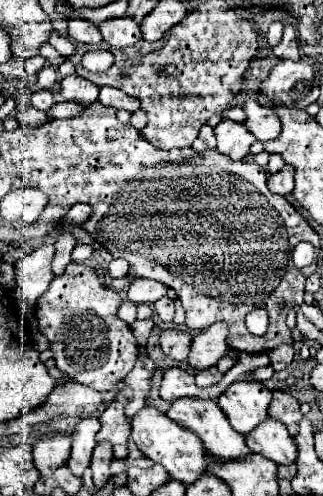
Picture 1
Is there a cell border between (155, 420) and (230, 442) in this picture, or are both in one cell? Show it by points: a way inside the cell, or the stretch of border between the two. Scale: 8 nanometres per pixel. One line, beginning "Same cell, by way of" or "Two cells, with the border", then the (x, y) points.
Two cells, with the border (167, 413), (173, 421), (179, 422), (197, 434), (197, 437), (201, 440), (201, 445), (204, 445), (205, 453)

